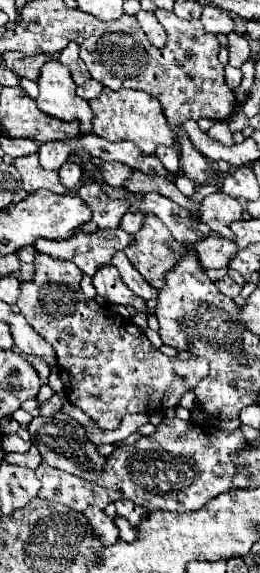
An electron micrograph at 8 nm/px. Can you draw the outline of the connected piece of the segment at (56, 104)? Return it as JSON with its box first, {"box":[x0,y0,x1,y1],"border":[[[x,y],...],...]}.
{"box":[37,60,93,134],"border":[[[49,60],[37,78],[39,96],[37,96],[37,108],[53,118],[59,118],[63,122],[79,122],[79,128],[83,134],[91,132],[91,120],[93,114],[89,110],[87,100],[79,98],[75,94],[75,82],[71,78],[71,72],[67,66],[59,64],[57,60]]]}

